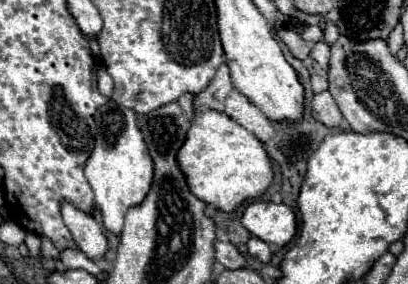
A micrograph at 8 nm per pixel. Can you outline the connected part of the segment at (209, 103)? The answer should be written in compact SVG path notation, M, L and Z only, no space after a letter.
M221 65L217 69L217 75L211 79L211 83L207 85L207 89L203 89L201 93L195 95L195 109L213 109L213 111L223 111L223 103L225 97L231 93L233 83L231 83L231 75L227 65Z

